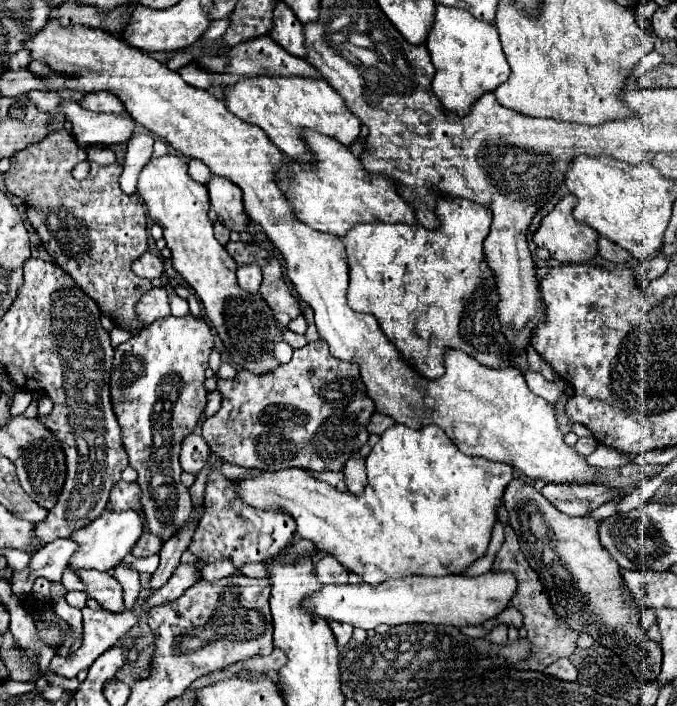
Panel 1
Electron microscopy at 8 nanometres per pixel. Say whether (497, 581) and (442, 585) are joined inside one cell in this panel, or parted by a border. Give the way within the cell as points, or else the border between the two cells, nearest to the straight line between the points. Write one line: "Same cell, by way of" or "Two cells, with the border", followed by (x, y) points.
Same cell, by way of (468, 586)

